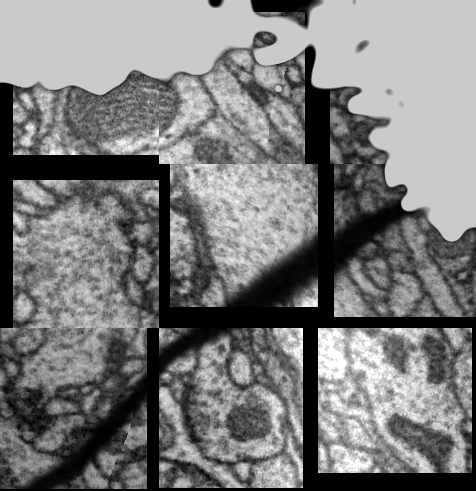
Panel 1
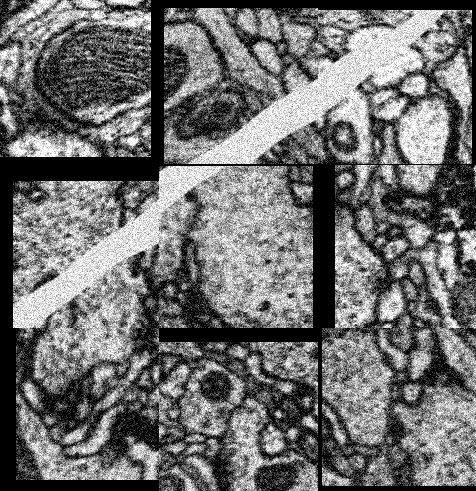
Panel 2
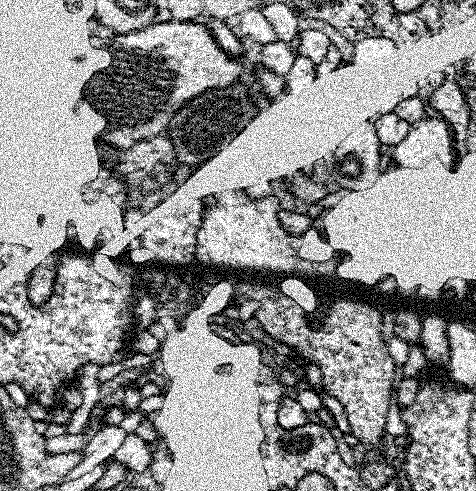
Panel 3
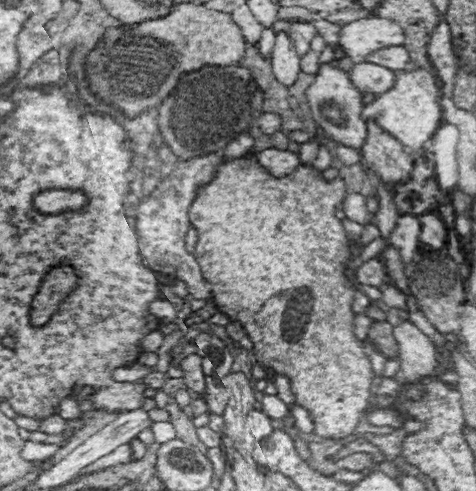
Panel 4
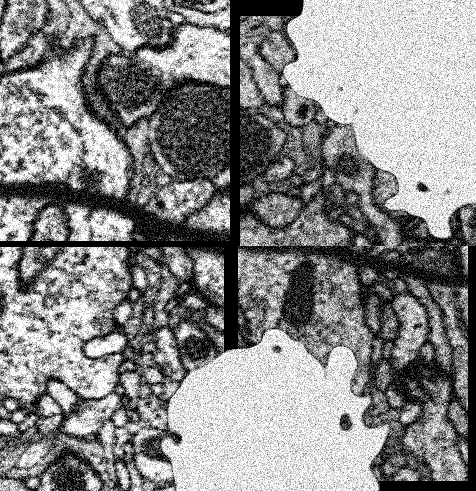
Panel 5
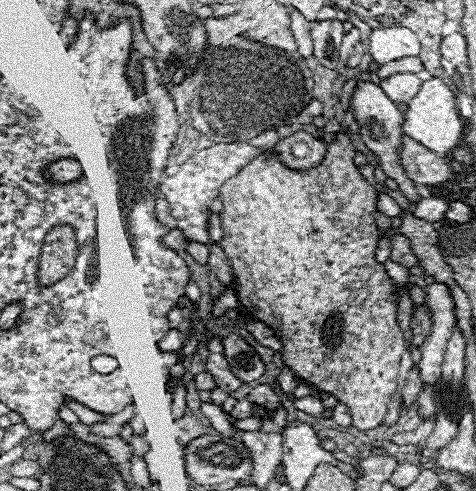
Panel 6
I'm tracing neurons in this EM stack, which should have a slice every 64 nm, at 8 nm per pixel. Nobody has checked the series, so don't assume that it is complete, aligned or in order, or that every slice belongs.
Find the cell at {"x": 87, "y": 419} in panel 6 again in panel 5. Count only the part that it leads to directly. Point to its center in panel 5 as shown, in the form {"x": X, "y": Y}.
{"x": 65, "y": 398}

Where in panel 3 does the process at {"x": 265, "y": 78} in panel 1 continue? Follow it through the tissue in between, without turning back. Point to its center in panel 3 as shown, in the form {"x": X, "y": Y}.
{"x": 285, "y": 23}

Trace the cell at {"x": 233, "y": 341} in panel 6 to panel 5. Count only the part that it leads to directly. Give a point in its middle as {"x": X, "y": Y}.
{"x": 198, "y": 353}

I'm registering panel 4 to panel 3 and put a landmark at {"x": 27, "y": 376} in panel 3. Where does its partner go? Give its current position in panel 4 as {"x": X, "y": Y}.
{"x": 18, "y": 387}

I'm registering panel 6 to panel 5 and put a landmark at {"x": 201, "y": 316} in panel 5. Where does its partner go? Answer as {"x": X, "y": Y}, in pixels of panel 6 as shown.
{"x": 249, "y": 328}

